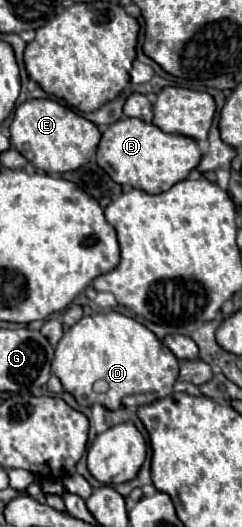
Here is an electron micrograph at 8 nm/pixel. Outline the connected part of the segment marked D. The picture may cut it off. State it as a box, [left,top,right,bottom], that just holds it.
[52,312,178,410]

